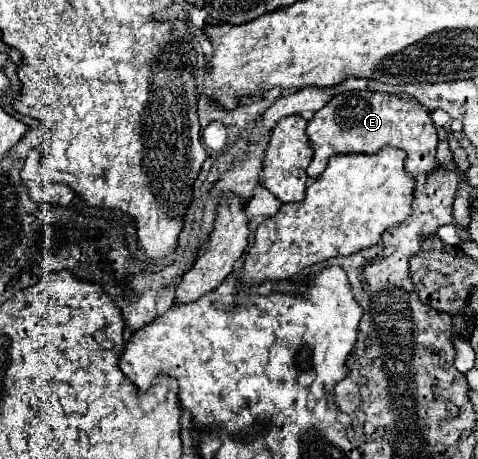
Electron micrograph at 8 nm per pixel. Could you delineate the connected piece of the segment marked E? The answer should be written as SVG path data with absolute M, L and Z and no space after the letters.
M355 90L333 96L331 102L317 110L315 116L307 122L307 136L315 150L313 160L307 168L307 174L313 180L319 178L333 154L375 154L383 146L403 148L407 152L405 170L415 178L437 168L437 130L433 126L431 112L425 106L419 106L419 102L415 102L415 98L411 98L409 94Z

